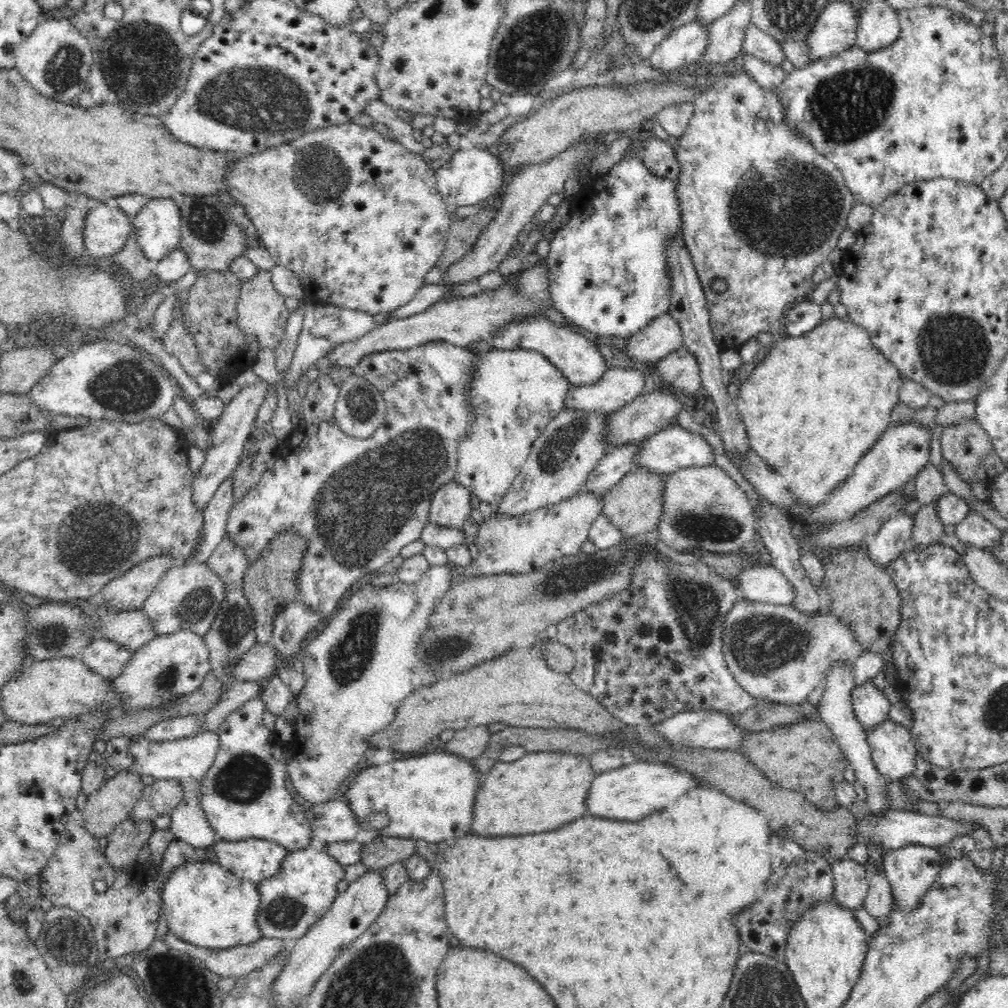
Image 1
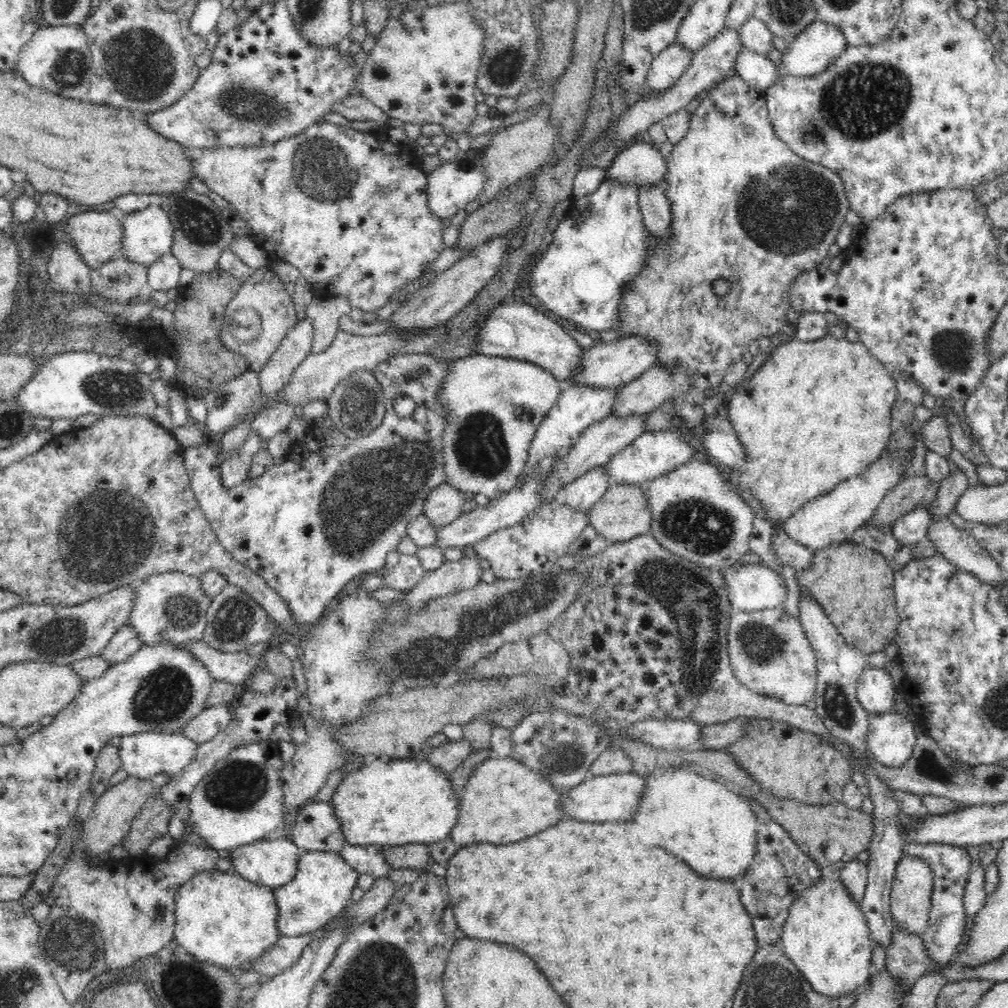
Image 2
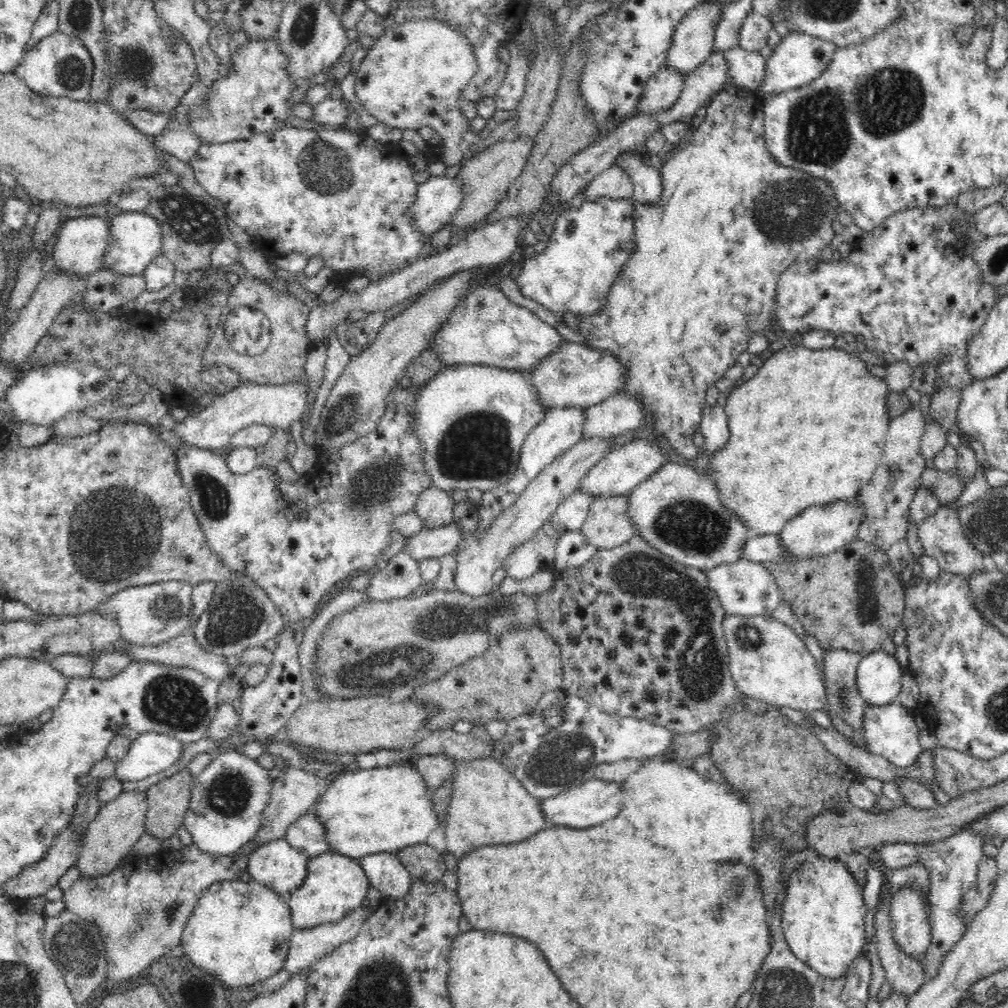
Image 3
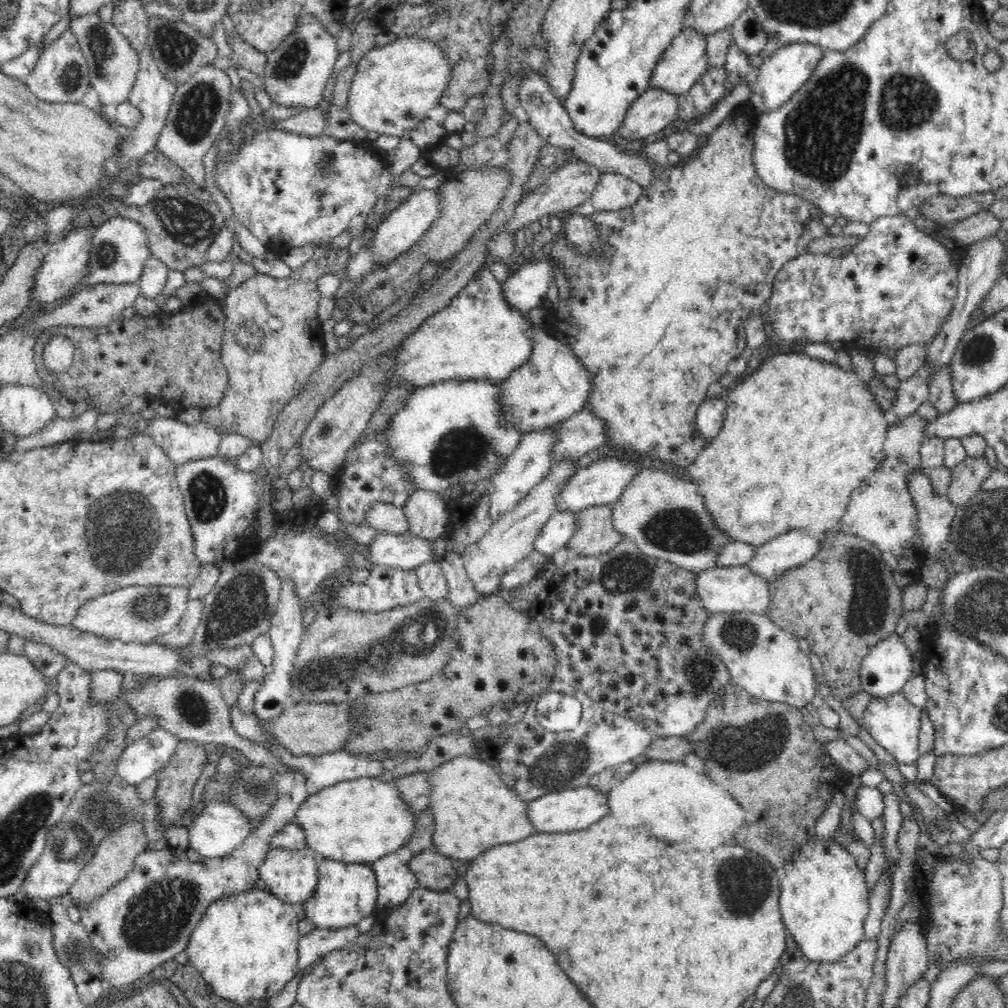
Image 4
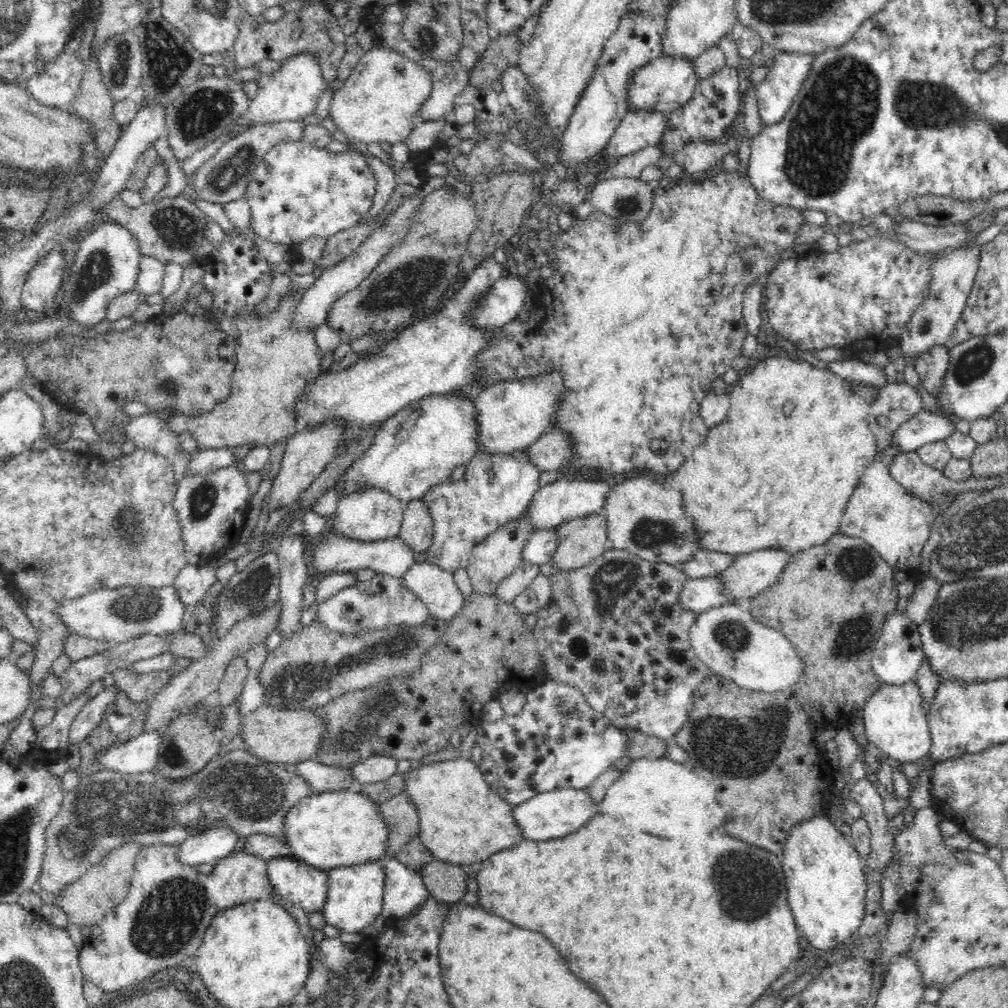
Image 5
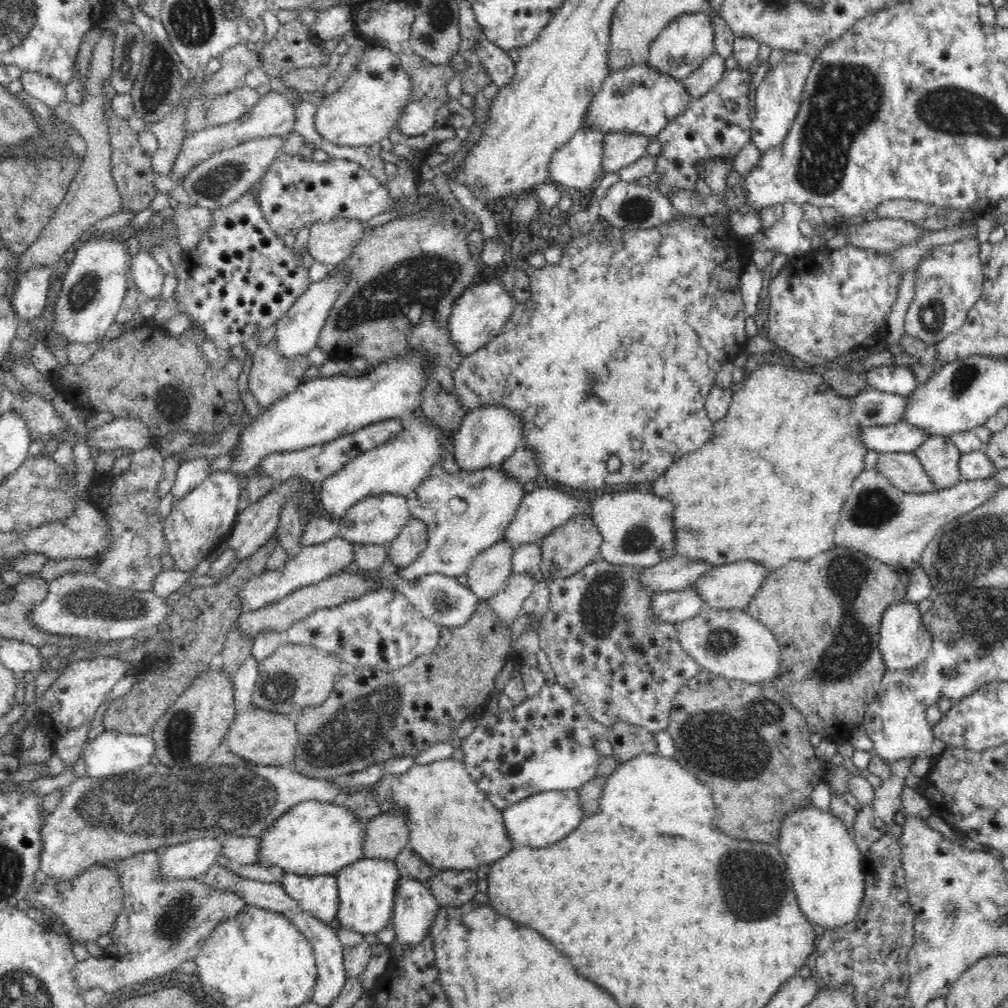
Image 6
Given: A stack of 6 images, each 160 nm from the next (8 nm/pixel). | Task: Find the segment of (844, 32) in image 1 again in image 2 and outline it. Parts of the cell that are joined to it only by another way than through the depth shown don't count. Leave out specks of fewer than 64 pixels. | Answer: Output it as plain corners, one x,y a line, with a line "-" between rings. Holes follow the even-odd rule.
816,20
782,53
779,77
810,78
822,73
848,47
838,26

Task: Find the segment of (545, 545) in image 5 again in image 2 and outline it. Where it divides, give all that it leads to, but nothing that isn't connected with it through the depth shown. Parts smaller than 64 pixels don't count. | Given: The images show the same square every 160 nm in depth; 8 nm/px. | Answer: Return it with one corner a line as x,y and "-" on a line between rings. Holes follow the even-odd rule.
606,465
588,469
582,477
565,486
566,505
573,510
590,512
602,500
602,496
610,486
609,481
610,475

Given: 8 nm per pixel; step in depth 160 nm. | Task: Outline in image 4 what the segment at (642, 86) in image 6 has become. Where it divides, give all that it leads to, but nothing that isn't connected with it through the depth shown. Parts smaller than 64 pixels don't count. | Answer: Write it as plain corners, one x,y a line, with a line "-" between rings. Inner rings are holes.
682,30
660,57
649,86
676,96
688,92
709,68
706,48
705,36

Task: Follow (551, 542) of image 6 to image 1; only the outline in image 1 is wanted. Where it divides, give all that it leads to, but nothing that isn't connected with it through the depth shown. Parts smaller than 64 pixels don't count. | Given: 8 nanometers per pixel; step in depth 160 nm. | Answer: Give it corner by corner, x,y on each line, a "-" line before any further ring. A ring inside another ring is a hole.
640,465
634,466
622,481
615,484
604,496
603,514
609,519
611,525
622,531
623,538
638,538
656,533
663,516
666,482
662,475

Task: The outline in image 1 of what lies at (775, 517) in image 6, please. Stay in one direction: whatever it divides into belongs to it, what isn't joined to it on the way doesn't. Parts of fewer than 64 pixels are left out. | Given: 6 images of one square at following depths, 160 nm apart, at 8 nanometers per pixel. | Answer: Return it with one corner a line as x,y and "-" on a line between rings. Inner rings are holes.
834,315
826,318
826,320
822,319
818,326
815,326
811,331
806,331
806,334
802,334
802,336
778,338
771,348
766,351
765,357
751,372
748,379
741,384
735,401
740,417
744,421
746,438
751,450
762,457
768,463
768,466
772,467
778,475
789,483
791,494
795,495
799,504
816,508
822,502
830,499
830,496
842,486
842,483
850,478
858,461
870,450
871,446
874,446
874,443
882,436
882,433
892,424
892,409
900,403
899,390
904,381
901,375
898,368
888,362
888,359
882,356
882,353
872,345
870,335
866,330
850,320
849,317
838,318
838,316

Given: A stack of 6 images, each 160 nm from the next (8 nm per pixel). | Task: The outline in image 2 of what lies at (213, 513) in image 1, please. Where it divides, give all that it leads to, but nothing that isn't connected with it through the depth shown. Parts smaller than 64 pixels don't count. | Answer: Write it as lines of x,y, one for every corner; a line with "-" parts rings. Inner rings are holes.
252,431
246,438
246,442
221,462
222,484
226,489
231,490
248,480
253,456
262,448
260,442
262,437

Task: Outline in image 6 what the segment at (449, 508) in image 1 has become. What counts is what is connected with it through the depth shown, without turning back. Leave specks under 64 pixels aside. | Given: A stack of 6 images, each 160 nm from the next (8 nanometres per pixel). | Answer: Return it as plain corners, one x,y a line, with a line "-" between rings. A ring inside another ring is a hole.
411,517
400,534
388,545
388,562
394,569
410,566
427,548
427,538
426,525

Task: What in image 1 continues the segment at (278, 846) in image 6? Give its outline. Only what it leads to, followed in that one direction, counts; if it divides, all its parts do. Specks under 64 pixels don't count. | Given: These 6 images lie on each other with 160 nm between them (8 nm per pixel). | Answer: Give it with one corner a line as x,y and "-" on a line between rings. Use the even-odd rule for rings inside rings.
444,750
408,760
370,765
359,772
345,796
360,828
373,830
375,835
382,833
387,837
414,839
428,844
468,833
474,818
474,798
482,780
483,776
476,771
472,761
-
377,812
386,812
390,818
382,832
370,827
370,816

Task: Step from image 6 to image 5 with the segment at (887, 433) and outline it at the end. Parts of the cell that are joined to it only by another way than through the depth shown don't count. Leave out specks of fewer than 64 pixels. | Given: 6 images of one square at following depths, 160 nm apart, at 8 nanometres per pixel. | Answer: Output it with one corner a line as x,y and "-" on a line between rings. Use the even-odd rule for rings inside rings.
922,409
892,434
890,444
896,445
901,452
912,452
926,443
945,441
954,432
955,423
954,419
948,420
942,414

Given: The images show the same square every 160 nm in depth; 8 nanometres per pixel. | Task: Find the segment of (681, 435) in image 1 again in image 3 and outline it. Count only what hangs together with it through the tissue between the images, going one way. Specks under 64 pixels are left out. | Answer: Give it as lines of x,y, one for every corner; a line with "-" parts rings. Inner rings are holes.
644,438
633,439
623,446
611,449
604,458
594,464
582,480
579,490
587,492
593,496
593,499
606,496
629,497
640,483
645,482
651,474
654,474
658,468
662,468
664,464
666,464
666,454
653,438
650,441

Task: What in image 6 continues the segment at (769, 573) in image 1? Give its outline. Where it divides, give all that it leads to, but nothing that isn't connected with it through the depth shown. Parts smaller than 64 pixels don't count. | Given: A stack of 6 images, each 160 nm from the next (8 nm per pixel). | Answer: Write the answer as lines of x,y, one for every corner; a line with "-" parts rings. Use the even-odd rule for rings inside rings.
694,587
679,591
656,592
652,598
653,618
667,624
682,623
695,618
705,606

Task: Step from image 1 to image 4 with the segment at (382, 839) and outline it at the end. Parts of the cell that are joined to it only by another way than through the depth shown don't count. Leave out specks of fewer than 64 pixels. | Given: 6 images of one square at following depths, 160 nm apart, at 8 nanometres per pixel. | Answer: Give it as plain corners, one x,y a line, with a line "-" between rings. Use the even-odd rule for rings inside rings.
436,850
414,853
408,865
420,885
435,891
449,890
458,880
454,860

